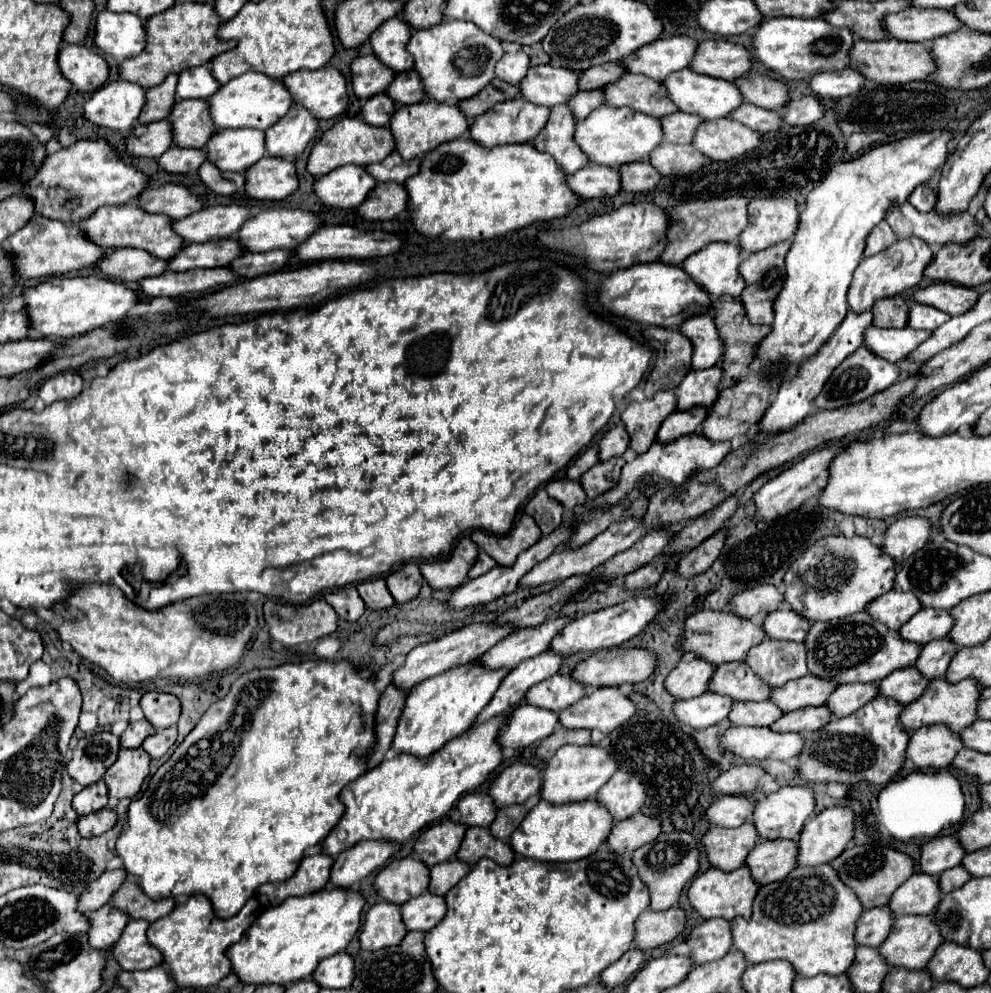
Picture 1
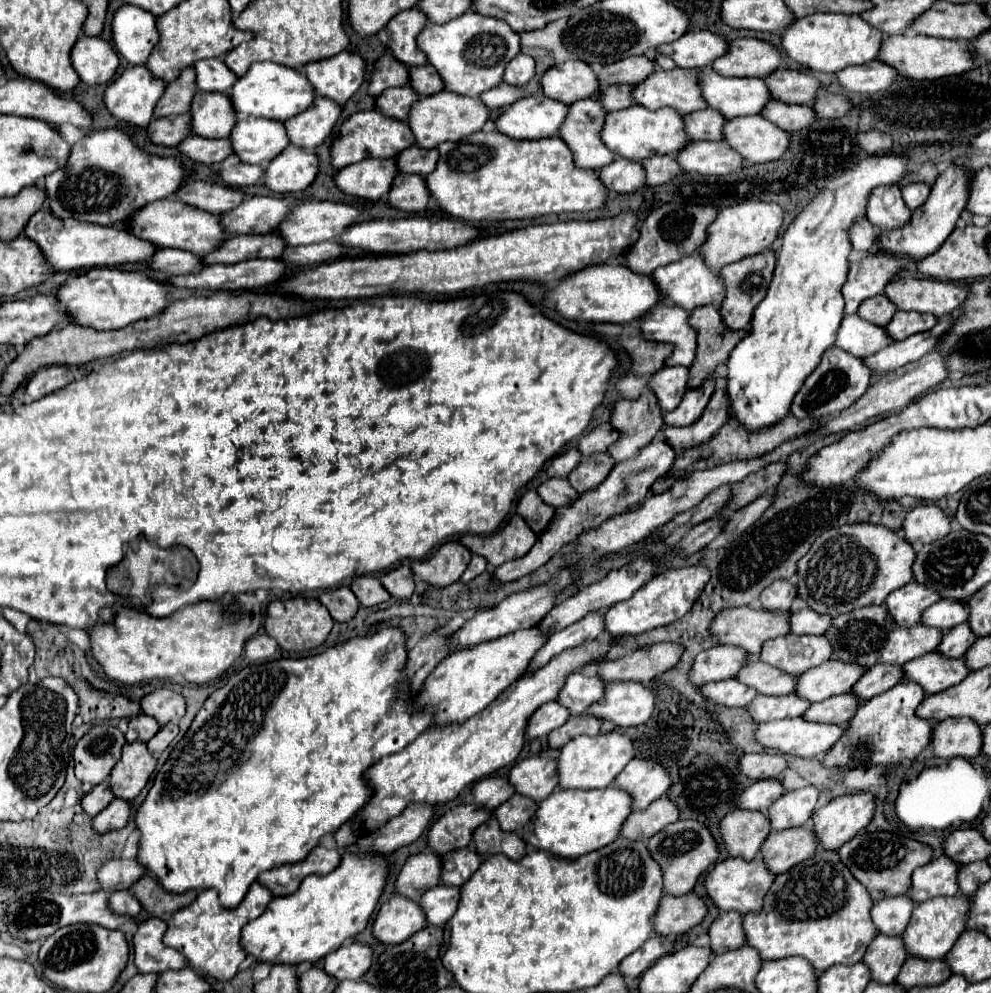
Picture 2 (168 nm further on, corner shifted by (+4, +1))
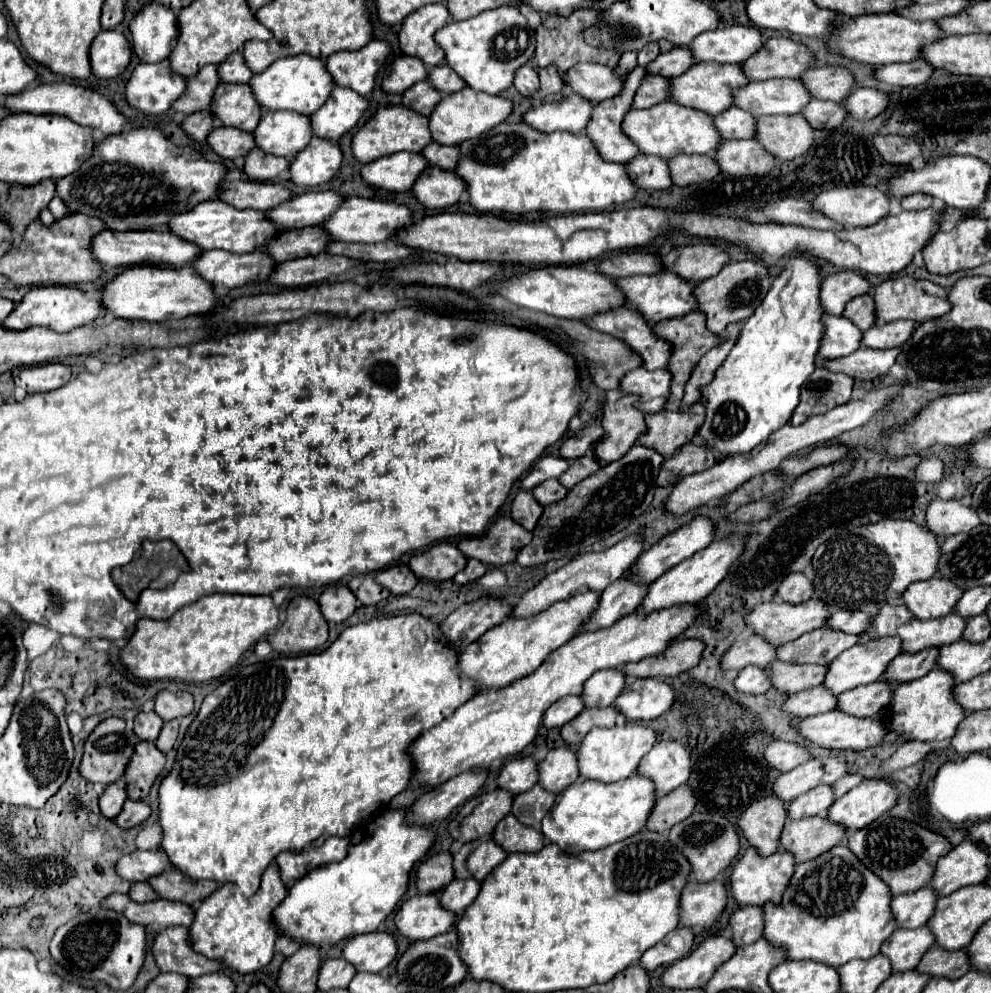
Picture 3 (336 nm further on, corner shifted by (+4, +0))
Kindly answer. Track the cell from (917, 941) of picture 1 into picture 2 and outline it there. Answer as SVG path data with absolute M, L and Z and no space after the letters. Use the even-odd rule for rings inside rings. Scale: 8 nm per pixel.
M953 895L953 897L935 897L929 901L923 901L913 911L913 917L903 931L903 941L907 945L909 955L923 957L923 959L943 959L959 939L959 935L965 931L967 915L971 911L971 899L965 895Z

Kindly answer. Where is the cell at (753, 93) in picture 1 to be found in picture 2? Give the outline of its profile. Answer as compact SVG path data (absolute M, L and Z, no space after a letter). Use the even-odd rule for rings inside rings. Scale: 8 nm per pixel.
M779 69L767 77L767 85L775 91L777 101L811 105L821 89L821 81L797 69Z

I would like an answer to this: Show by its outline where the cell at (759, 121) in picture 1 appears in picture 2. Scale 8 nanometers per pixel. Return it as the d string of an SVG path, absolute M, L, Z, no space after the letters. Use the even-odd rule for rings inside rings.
M775 101L767 111L763 111L763 117L773 119L773 123L779 123L785 131L801 131L805 127L811 127L817 119L815 109L811 105L797 105L797 103L781 103Z

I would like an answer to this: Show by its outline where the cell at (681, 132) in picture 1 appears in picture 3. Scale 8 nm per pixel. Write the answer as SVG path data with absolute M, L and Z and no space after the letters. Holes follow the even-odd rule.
M727 108L727 112L721 112L713 118L713 124L723 140L729 138L753 138L755 134L755 116L749 112L743 112L741 108Z

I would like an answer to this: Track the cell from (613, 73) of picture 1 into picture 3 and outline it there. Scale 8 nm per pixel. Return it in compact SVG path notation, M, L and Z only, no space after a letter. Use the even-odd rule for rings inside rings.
M673 48L667 54L657 56L651 64L647 64L647 74L659 74L659 76L681 76L685 70L689 70L689 66L693 64L691 52L687 48Z

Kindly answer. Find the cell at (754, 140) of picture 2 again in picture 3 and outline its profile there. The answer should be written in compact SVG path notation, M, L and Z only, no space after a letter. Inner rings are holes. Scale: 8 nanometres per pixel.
M801 114L793 116L761 116L755 140L771 152L779 162L805 154L813 142L813 128Z

